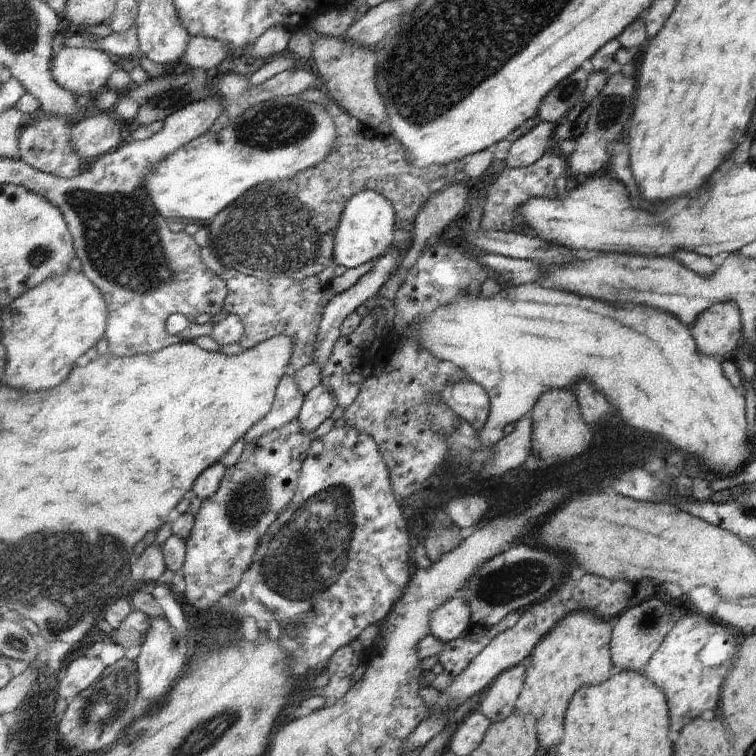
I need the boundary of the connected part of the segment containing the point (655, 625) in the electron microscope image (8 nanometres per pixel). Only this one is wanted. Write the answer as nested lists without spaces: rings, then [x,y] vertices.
[[[651,598],[625,610],[624,614],[614,620],[613,640],[611,642],[613,665],[619,666],[621,670],[639,672],[641,666],[645,666],[645,662],[649,661],[653,652],[663,644],[669,633],[669,628],[671,628],[669,614],[665,612],[665,608],[659,600]]]

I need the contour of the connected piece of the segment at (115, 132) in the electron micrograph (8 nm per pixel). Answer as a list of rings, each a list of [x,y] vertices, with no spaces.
[[[96,109],[81,117],[71,134],[73,150],[81,159],[104,156],[118,150],[124,141],[121,124]]]

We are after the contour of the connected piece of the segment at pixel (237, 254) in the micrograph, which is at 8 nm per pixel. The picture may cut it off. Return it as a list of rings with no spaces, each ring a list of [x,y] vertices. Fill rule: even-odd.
[[[309,88],[307,92],[299,95],[309,102],[323,104],[337,128],[337,142],[333,150],[317,166],[303,170],[292,178],[278,182],[263,182],[255,189],[246,191],[235,203],[225,208],[214,218],[208,230],[210,232],[210,250],[216,259],[227,270],[236,269],[238,272],[252,275],[253,277],[270,280],[274,277],[293,278],[294,280],[306,277],[319,276],[325,268],[335,265],[334,247],[336,246],[336,233],[340,228],[340,221],[348,203],[362,191],[376,191],[384,195],[393,207],[396,208],[398,226],[403,231],[412,231],[419,212],[431,200],[433,193],[429,190],[431,182],[446,179],[448,184],[451,179],[465,169],[468,164],[466,159],[453,162],[449,165],[429,166],[426,168],[415,167],[408,162],[407,151],[399,139],[392,134],[380,135],[361,120],[348,114],[336,101],[329,97],[329,93],[317,88]]]

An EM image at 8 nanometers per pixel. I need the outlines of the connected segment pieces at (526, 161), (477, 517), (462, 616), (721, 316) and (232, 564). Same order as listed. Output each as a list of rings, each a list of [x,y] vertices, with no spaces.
[[[543,122],[539,127],[521,136],[510,146],[506,165],[510,168],[527,167],[536,164],[550,151],[549,144],[554,139],[559,124]]]
[[[465,494],[447,501],[443,506],[458,528],[478,528],[487,520],[489,502],[479,494]]]
[[[461,596],[441,605],[430,621],[432,634],[446,643],[459,638],[472,625],[472,608]]]
[[[731,302],[715,303],[689,327],[695,349],[705,357],[731,358],[741,343],[740,315]]]
[[[299,419],[289,422],[281,429],[273,430],[245,446],[241,459],[229,467],[217,493],[202,502],[195,518],[192,533],[186,540],[187,556],[182,574],[186,589],[184,596],[197,608],[211,608],[219,598],[236,588],[244,580],[244,574],[253,564],[256,550],[269,528],[280,518],[287,506],[292,504],[302,474],[302,467],[308,458],[309,450],[315,438],[301,427]]]

